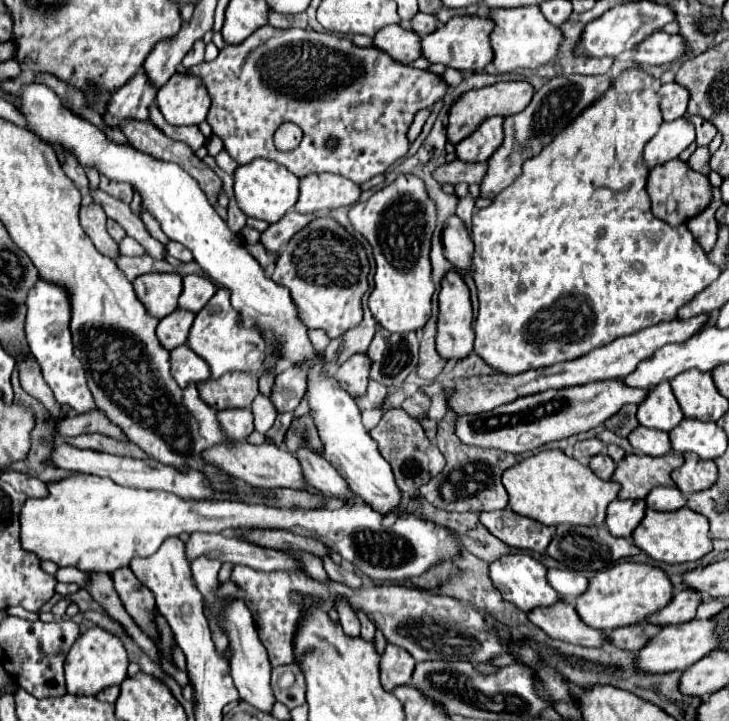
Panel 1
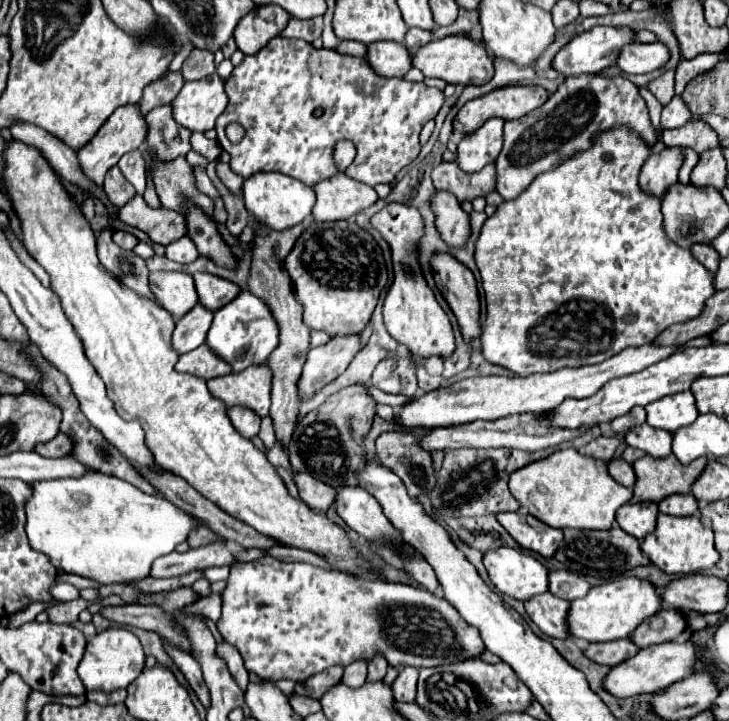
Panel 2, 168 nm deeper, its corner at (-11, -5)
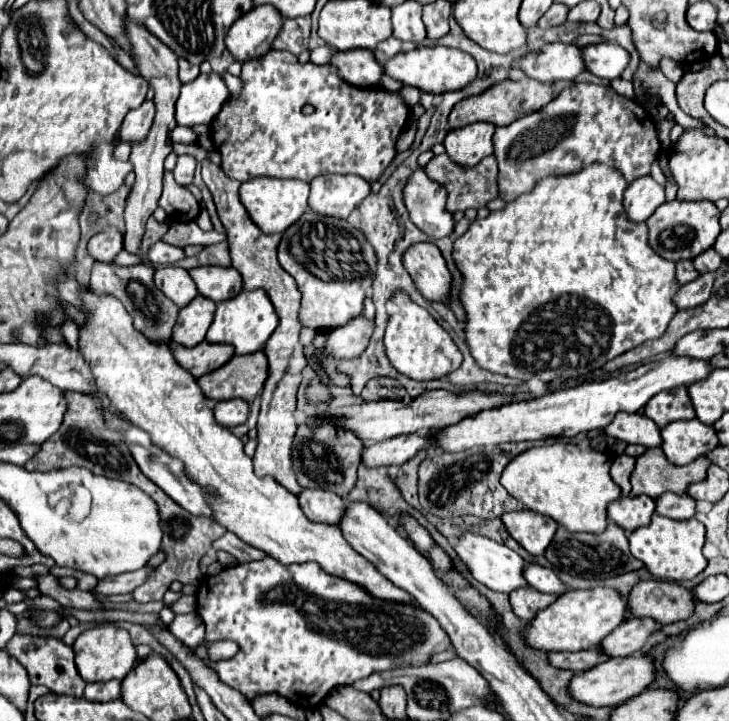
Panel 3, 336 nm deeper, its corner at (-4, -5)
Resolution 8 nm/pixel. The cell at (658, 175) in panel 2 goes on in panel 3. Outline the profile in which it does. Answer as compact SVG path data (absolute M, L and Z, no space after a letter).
M651 175L635 179L625 191L625 213L631 221L645 221L653 211L665 203L665 187L655 183Z

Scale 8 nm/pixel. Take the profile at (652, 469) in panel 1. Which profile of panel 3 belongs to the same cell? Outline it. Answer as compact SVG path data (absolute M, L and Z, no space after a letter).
M647 449L635 461L631 473L631 495L649 495L651 499L657 499L665 491L683 495L691 483L705 479L709 465L709 459L701 457L689 465L677 467L667 461L663 449Z

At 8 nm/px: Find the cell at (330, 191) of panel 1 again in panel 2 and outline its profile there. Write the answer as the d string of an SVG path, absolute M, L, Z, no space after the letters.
M340 171L332 179L324 179L314 185L316 191L316 205L312 209L312 217L316 221L338 221L350 219L352 215L368 209L376 203L378 195L374 187L360 183Z

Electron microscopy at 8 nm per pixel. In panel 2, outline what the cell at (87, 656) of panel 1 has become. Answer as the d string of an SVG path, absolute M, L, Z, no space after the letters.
M110 627L102 633L98 633L94 639L88 641L84 657L78 667L78 675L88 691L116 691L122 687L128 687L144 669L146 655L142 651L142 645L134 633L122 627Z

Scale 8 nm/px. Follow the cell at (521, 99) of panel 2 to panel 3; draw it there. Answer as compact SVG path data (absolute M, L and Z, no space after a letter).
M523 77L519 81L507 79L503 83L493 85L489 91L483 91L481 95L467 97L467 99L459 101L449 115L449 125L451 125L451 129L459 129L459 127L465 127L465 125L475 123L475 121L487 121L493 125L509 125L511 121L545 107L553 99L553 95L555 93L553 93L553 87L549 83L533 81L529 77Z

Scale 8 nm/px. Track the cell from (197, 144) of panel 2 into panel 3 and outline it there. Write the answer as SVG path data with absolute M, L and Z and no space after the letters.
M175 127L171 131L171 139L175 143L185 143L185 145L191 145L197 141L197 133L193 129L187 129L187 127Z

